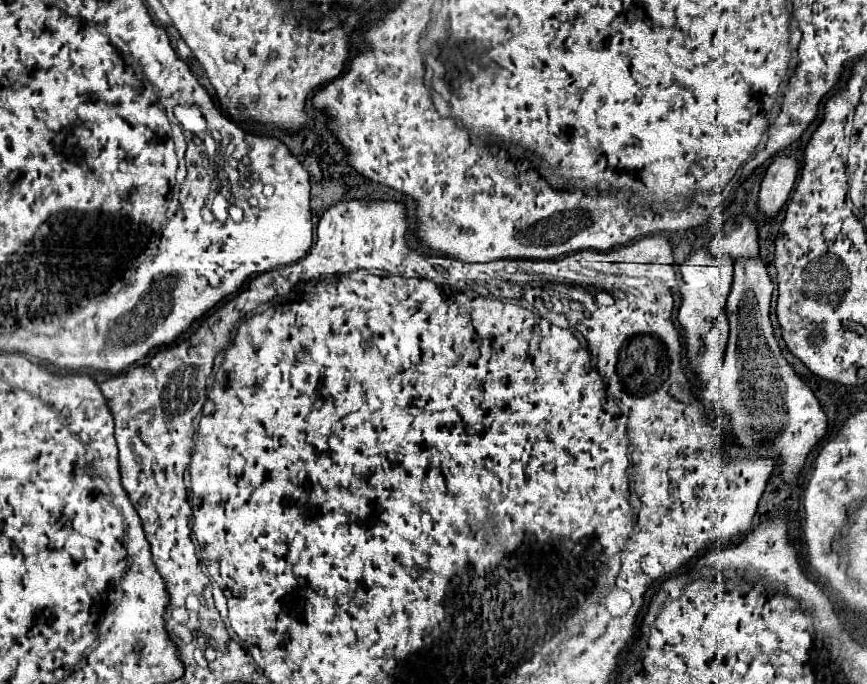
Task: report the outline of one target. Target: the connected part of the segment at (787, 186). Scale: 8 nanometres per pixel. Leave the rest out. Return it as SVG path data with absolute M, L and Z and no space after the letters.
M780 153L772 159L758 195L758 207L762 213L772 217L780 211L780 207L786 203L794 187L796 175L798 175L798 161L794 155Z

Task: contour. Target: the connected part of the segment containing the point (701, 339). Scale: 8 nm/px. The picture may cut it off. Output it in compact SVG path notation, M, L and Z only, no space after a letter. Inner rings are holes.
M708 247L694 249L690 257L680 265L682 273L682 307L678 311L678 321L684 329L684 337L688 343L688 359L698 373L700 381L706 385L708 379L722 367L726 343L728 343L728 319L726 319L726 299L732 285L732 267L728 271L728 259L726 255L720 255L720 259L708 255ZM690 265L722 265L722 267L690 267Z

